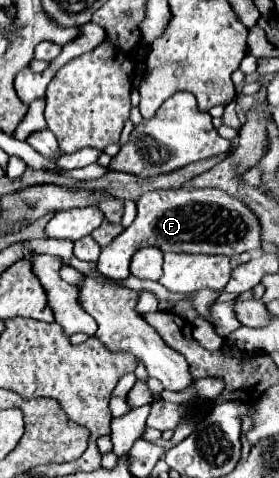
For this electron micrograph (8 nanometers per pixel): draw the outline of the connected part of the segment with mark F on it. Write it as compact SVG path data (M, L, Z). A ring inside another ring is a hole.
M177 188L147 192L137 200L135 222L101 250L97 270L111 280L125 280L131 276L131 256L139 248L153 244L163 248L163 252L239 256L243 252L261 250L261 226L245 202L241 202L239 198L231 198L219 188Z

